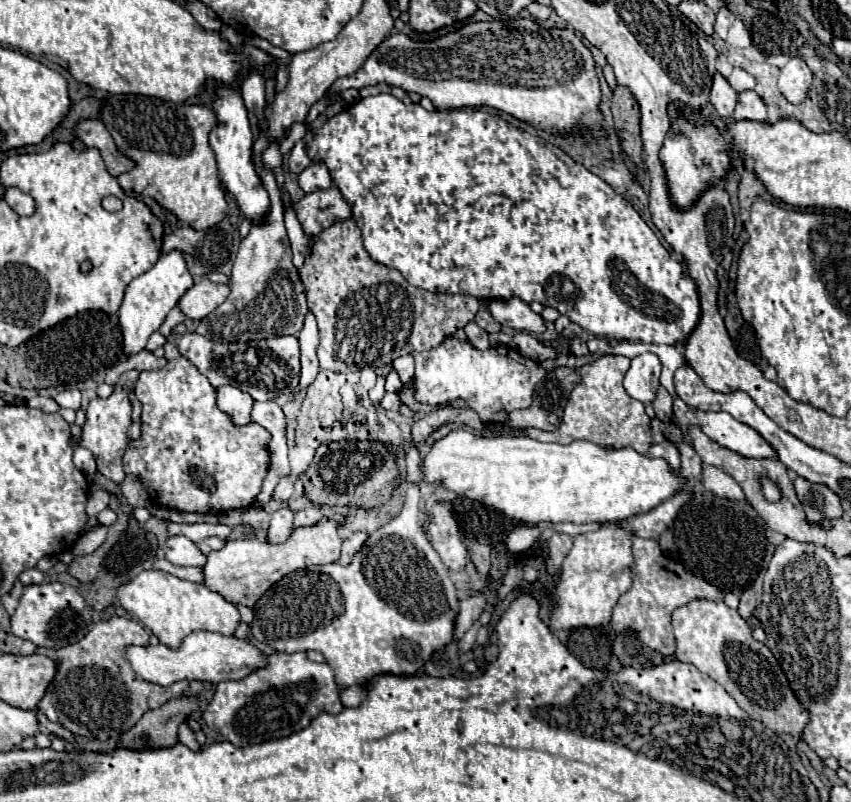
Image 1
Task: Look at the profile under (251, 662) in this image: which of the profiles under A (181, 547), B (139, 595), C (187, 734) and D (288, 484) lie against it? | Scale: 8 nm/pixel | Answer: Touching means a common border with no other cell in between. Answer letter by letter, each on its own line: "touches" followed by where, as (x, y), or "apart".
A: apart
B: touches (193, 632)
C: apart
D: apart

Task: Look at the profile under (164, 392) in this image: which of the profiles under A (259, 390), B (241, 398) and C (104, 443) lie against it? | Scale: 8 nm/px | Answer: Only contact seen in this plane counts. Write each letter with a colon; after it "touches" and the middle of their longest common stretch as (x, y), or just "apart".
A: touches (198, 370)
B: touches (227, 412)
C: touches (123, 456)

